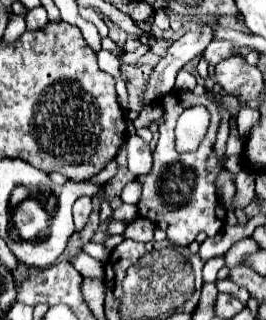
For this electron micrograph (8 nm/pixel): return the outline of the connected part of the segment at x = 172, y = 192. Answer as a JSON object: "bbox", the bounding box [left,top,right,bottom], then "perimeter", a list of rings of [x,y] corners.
{"bbox":[137,92,225,246],"perimeter":[[[169,92],[161,96],[161,108],[165,112],[165,124],[159,126],[159,140],[157,148],[153,152],[153,168],[149,174],[141,176],[139,180],[143,182],[143,194],[137,204],[139,214],[143,218],[149,218],[151,222],[161,222],[165,220],[169,224],[167,228],[167,240],[177,244],[177,246],[189,246],[199,232],[205,232],[207,236],[215,236],[223,226],[225,226],[225,210],[213,196],[215,186],[207,182],[207,172],[205,172],[205,156],[201,162],[193,162],[191,156],[181,154],[175,150],[175,122],[179,114],[189,108],[189,106],[209,106],[211,114],[211,128],[207,134],[207,154],[213,150],[215,134],[219,128],[219,112],[213,106],[213,102],[207,96],[195,96],[193,92]]]}

